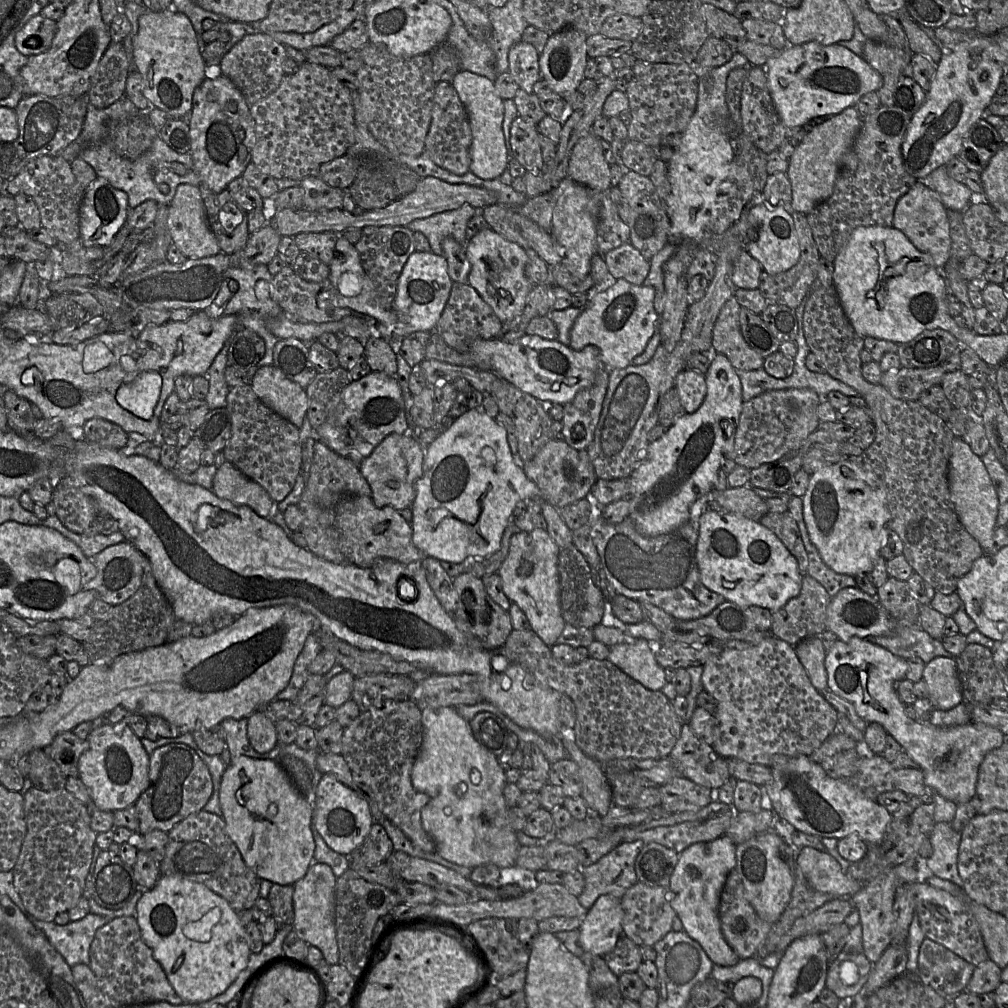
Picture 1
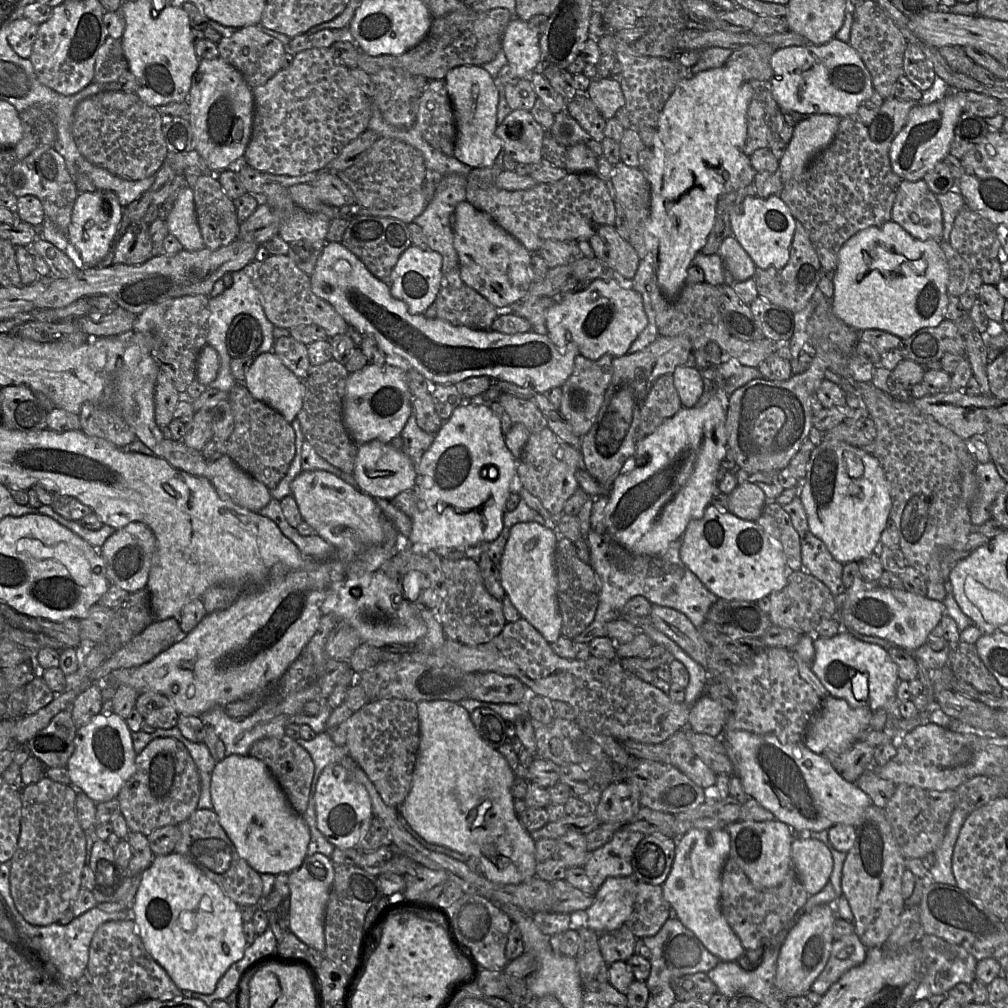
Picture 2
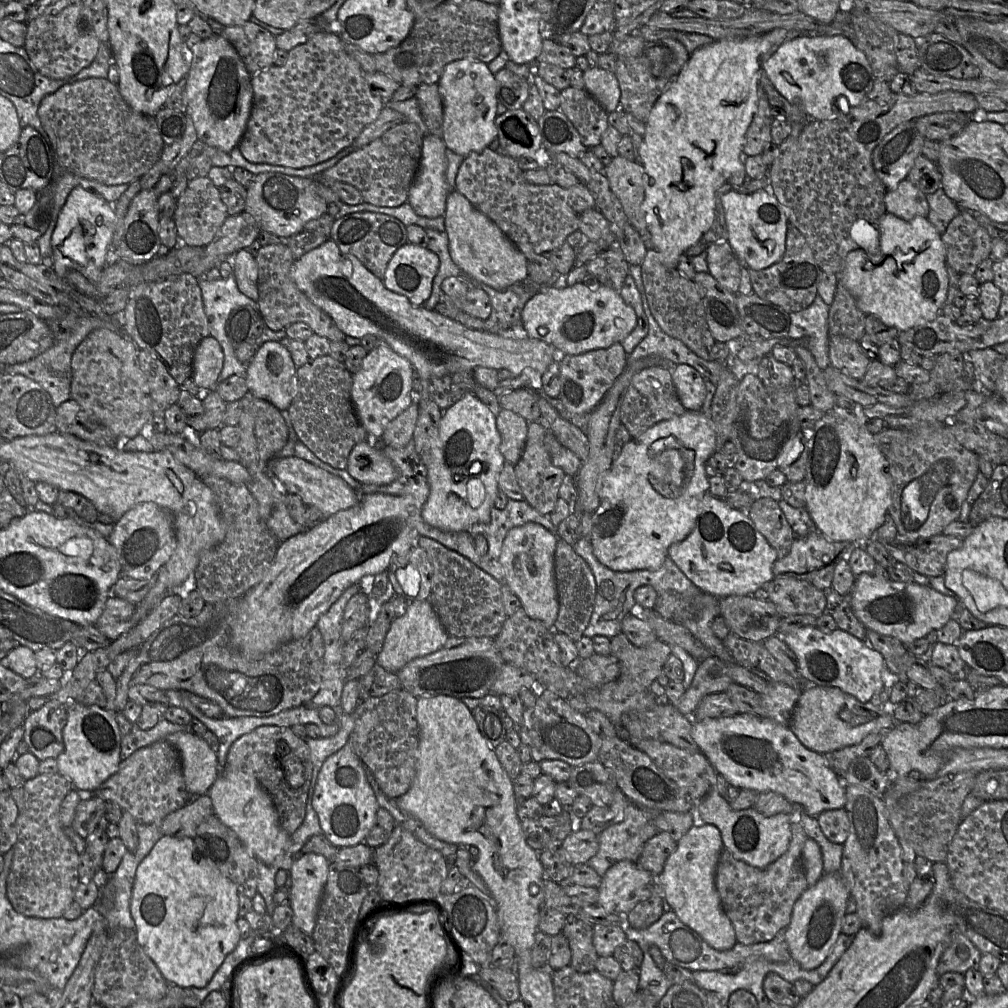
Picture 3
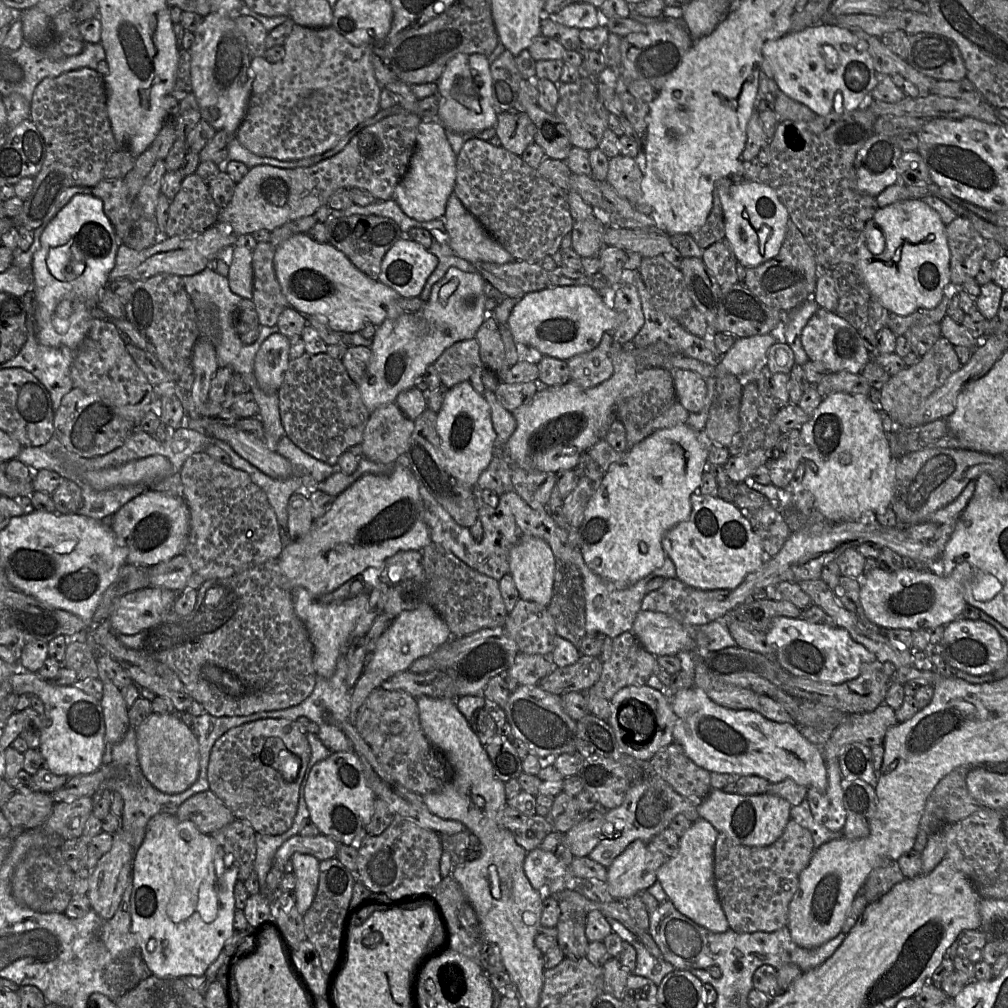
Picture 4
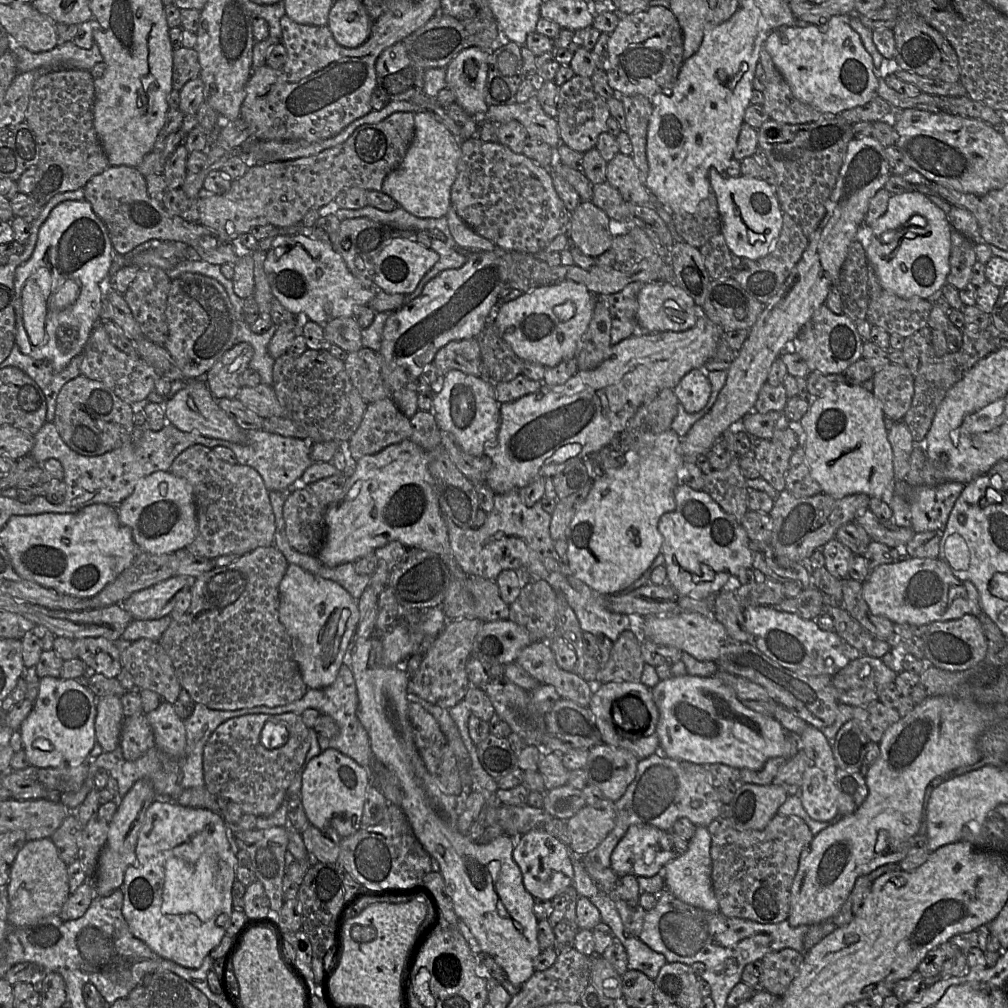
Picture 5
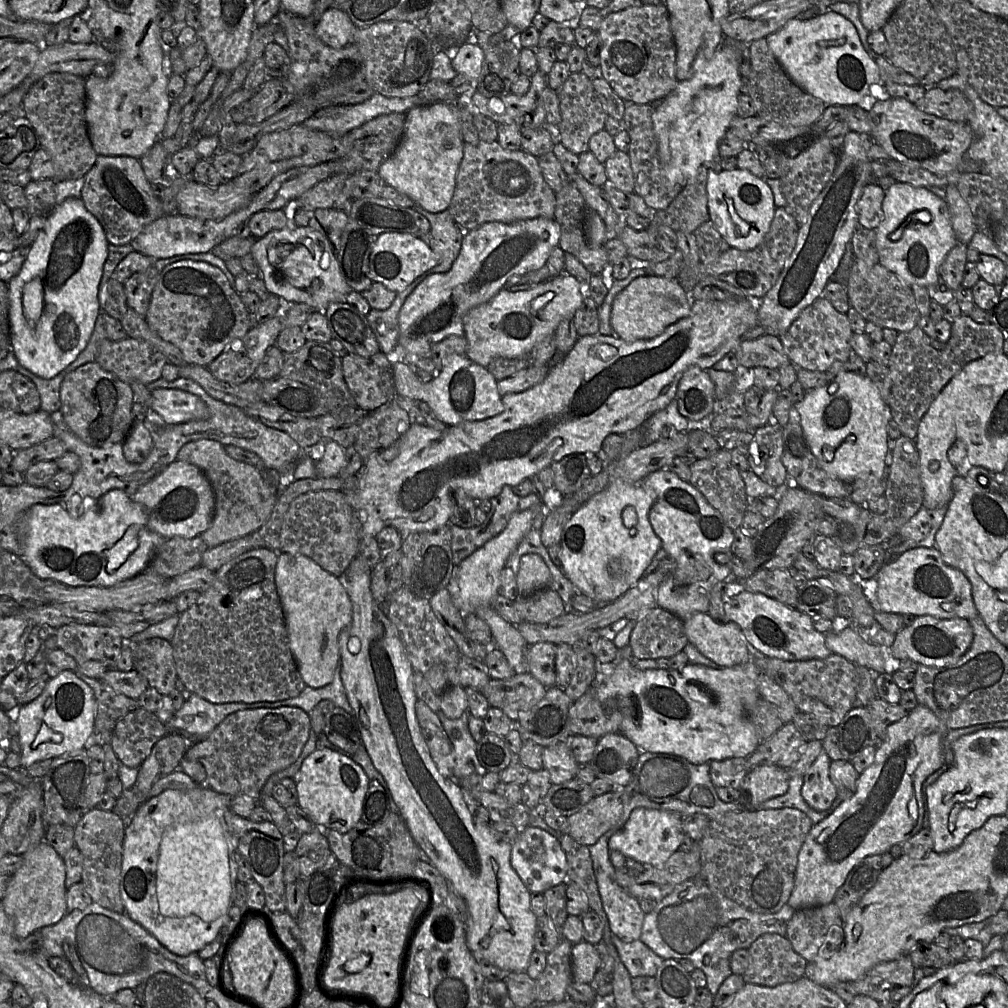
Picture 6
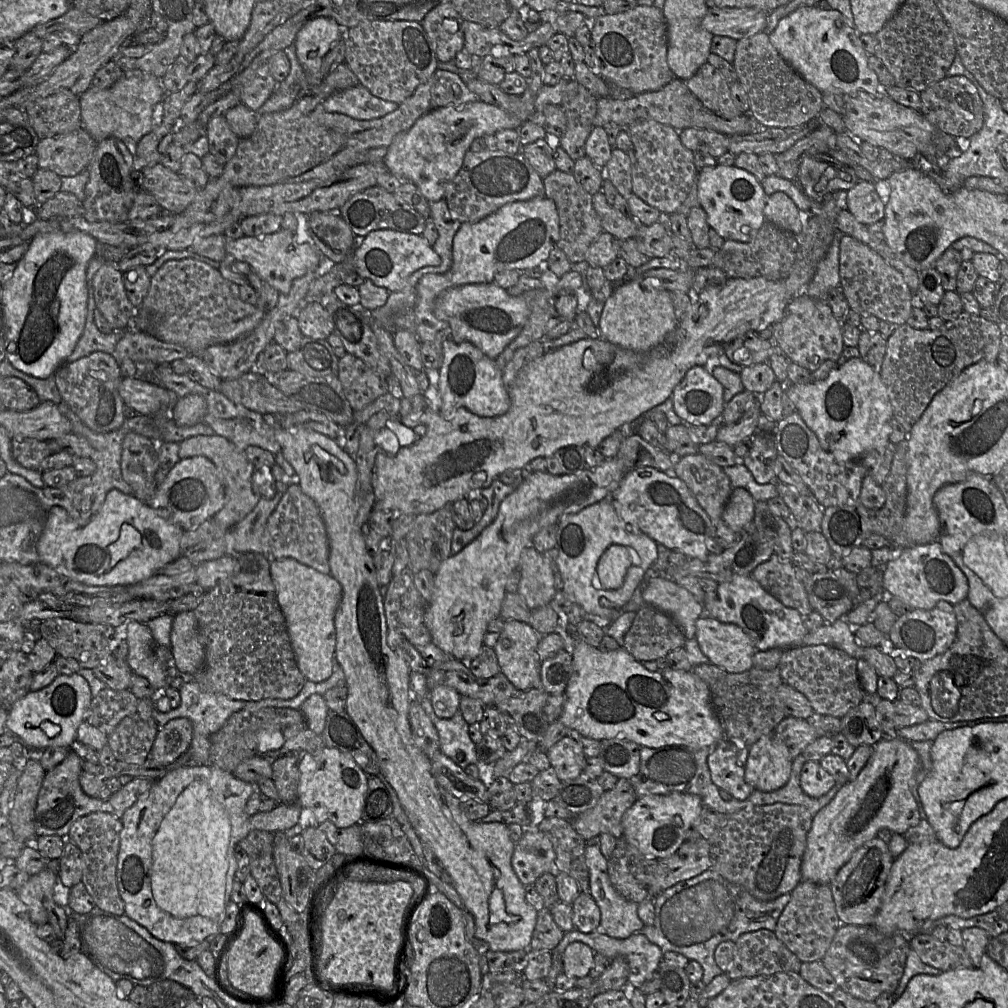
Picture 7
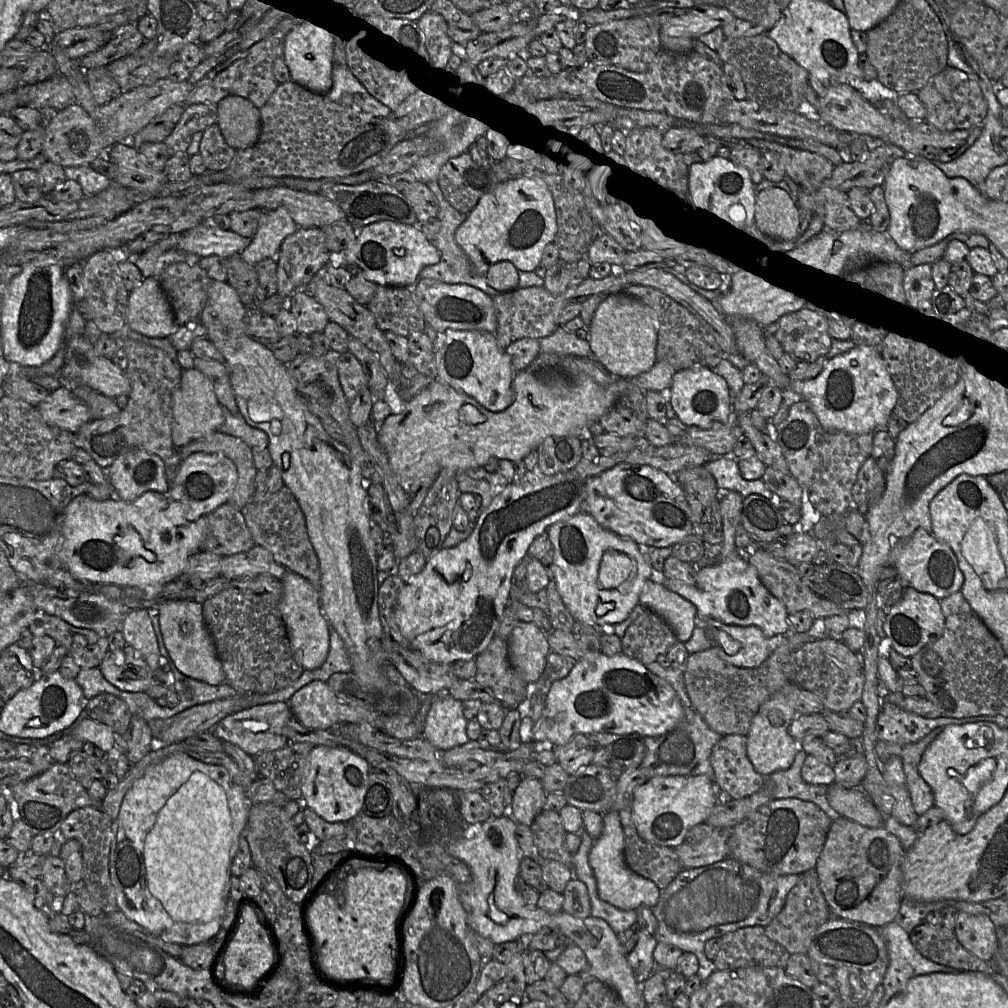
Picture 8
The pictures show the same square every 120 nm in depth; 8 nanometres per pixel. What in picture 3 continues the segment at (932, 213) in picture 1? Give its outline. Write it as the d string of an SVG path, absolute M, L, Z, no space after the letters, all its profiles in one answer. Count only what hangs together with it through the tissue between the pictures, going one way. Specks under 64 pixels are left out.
M904 179L896 189L886 193L886 211L907 221L917 216L927 218L929 204L926 195L909 180Z

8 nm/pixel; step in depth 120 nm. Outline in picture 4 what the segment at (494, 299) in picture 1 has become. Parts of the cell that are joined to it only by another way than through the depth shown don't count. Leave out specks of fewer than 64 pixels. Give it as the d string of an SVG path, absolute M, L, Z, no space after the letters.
M452 193L443 217L454 253L469 262L508 263L513 256L505 250Z

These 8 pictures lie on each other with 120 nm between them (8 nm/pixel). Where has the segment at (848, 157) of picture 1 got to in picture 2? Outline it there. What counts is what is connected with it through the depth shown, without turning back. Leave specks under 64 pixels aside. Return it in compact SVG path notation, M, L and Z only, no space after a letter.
M816 114L794 126L793 136L779 160L783 184L802 174L812 159L833 141L840 121L838 116Z

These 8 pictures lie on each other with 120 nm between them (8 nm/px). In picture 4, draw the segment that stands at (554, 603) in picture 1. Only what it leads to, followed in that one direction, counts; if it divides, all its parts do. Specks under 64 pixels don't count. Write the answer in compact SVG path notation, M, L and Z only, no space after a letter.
M538 537L522 539L510 550L509 564L520 598L547 607L555 575L555 556L549 544Z

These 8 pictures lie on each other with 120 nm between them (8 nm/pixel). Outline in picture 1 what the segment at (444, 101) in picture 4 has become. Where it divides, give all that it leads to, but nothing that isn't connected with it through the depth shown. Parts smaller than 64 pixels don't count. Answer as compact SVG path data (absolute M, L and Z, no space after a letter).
M459 71L452 79L457 94L463 103L471 126L470 171L482 179L497 179L509 165L509 157L503 132L504 102L497 94L494 81L470 71Z

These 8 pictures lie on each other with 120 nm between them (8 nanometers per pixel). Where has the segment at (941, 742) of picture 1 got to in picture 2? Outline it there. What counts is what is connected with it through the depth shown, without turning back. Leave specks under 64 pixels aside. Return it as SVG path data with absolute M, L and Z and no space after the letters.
M844 629L831 638L815 637L815 657L810 664L829 695L846 700L855 708L868 708L873 712L884 709L890 719L900 716L896 697L898 667L883 647L858 640Z

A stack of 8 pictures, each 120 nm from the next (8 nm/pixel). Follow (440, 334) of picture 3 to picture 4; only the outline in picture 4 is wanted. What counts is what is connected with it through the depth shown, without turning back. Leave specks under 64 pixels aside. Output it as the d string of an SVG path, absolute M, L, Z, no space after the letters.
M296 234L276 247L274 268L290 306L305 316L319 316L325 319L335 330L348 333L360 332L367 325L378 327L386 319L395 319L405 312L399 305L402 297L396 291L368 277L329 242L319 243L307 234Z

